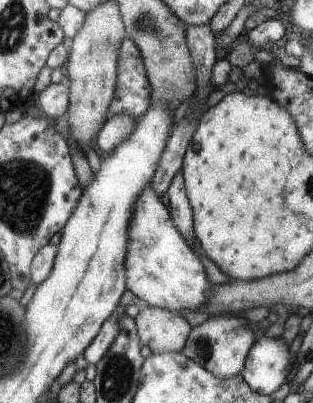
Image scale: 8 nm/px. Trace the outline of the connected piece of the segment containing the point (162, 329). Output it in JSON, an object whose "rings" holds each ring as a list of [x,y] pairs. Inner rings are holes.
{"rings":[[[153,306],[140,308],[135,327],[139,346],[148,347],[152,354],[182,351],[191,332],[184,317]]]}

